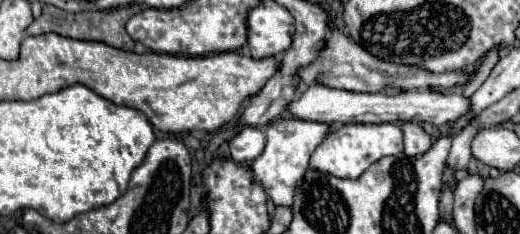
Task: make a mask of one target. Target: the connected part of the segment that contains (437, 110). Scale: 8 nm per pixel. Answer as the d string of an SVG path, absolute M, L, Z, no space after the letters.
M309 86L299 94L289 112L303 120L315 120L323 124L381 124L381 122L417 122L443 126L453 124L461 116L471 112L471 100L463 94L441 94L433 90L407 90L407 92L383 92L383 94L343 94L343 90L327 90L325 86Z

